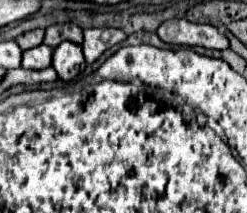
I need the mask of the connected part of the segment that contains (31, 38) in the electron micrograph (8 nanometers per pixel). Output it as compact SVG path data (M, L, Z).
M42 28L24 32L24 34L20 34L20 36L16 38L16 42L18 42L18 46L20 46L22 50L28 50L28 48L34 48L34 46L42 44L42 40L44 40L44 30L42 30Z

